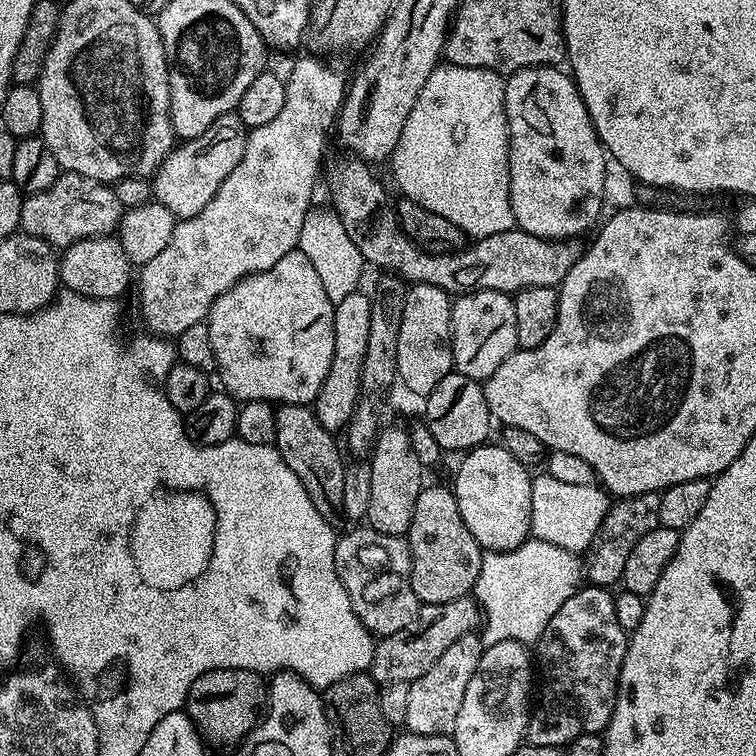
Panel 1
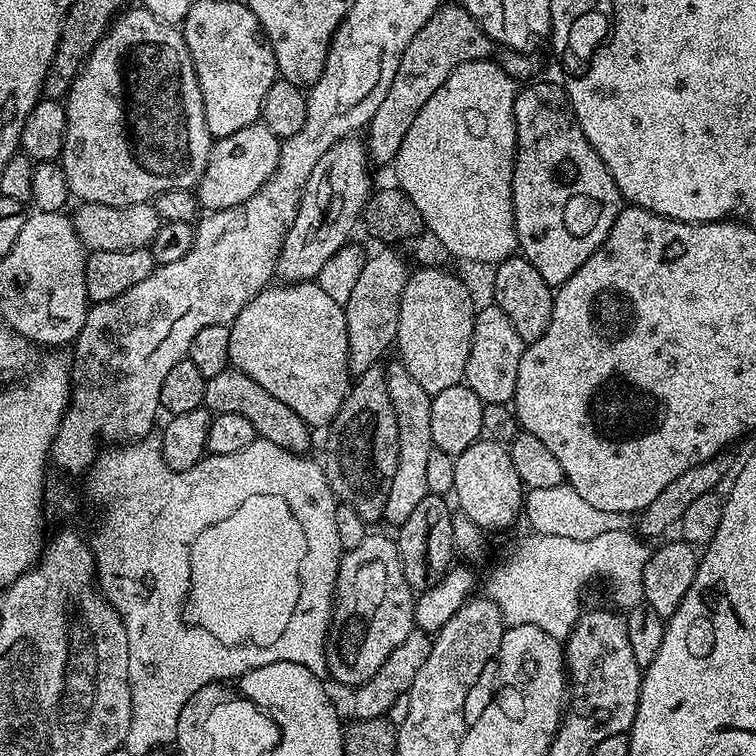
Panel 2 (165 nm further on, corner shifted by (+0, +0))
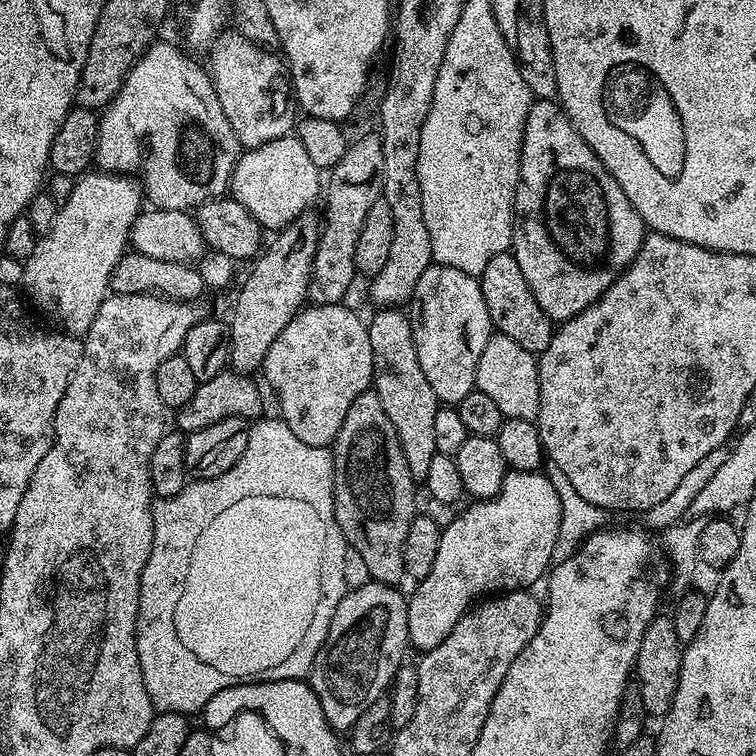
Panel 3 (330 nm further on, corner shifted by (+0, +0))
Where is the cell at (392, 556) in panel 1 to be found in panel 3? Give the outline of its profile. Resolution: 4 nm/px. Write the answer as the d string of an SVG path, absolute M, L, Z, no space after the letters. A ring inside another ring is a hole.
M369 582L357 588L345 591L344 596L340 599L338 606L334 610L334 618L330 622L330 630L326 634L326 638L322 642L322 646L318 650L318 654L312 663L310 683L314 694L318 698L318 702L322 702L322 714L326 714L328 725L338 734L348 734L351 732L352 727L358 722L359 716L362 715L375 700L381 699L381 697L391 689L392 679L396 676L396 671L399 670L401 664L405 663L406 656L404 656L404 651L409 651L410 648L408 643L408 602L405 593L400 593L400 590L399 587L391 584Z

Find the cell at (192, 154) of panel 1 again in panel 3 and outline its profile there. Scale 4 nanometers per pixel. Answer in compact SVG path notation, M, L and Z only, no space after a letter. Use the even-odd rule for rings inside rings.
M294 134L241 151L230 185L231 199L242 202L265 230L279 230L295 222L313 207L319 192L321 195L322 170L314 166L306 146Z

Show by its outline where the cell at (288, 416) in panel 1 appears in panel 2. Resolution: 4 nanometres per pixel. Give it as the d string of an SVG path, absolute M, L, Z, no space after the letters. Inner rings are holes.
M229 366L222 370L222 374L214 374L214 378L206 380L206 394L204 395L203 407L213 414L242 414L249 422L254 422L254 430L261 440L274 442L274 446L282 446L282 450L290 450L301 454L309 451L312 444L313 429L286 402L274 398L270 390L258 386L254 378L242 374Z

